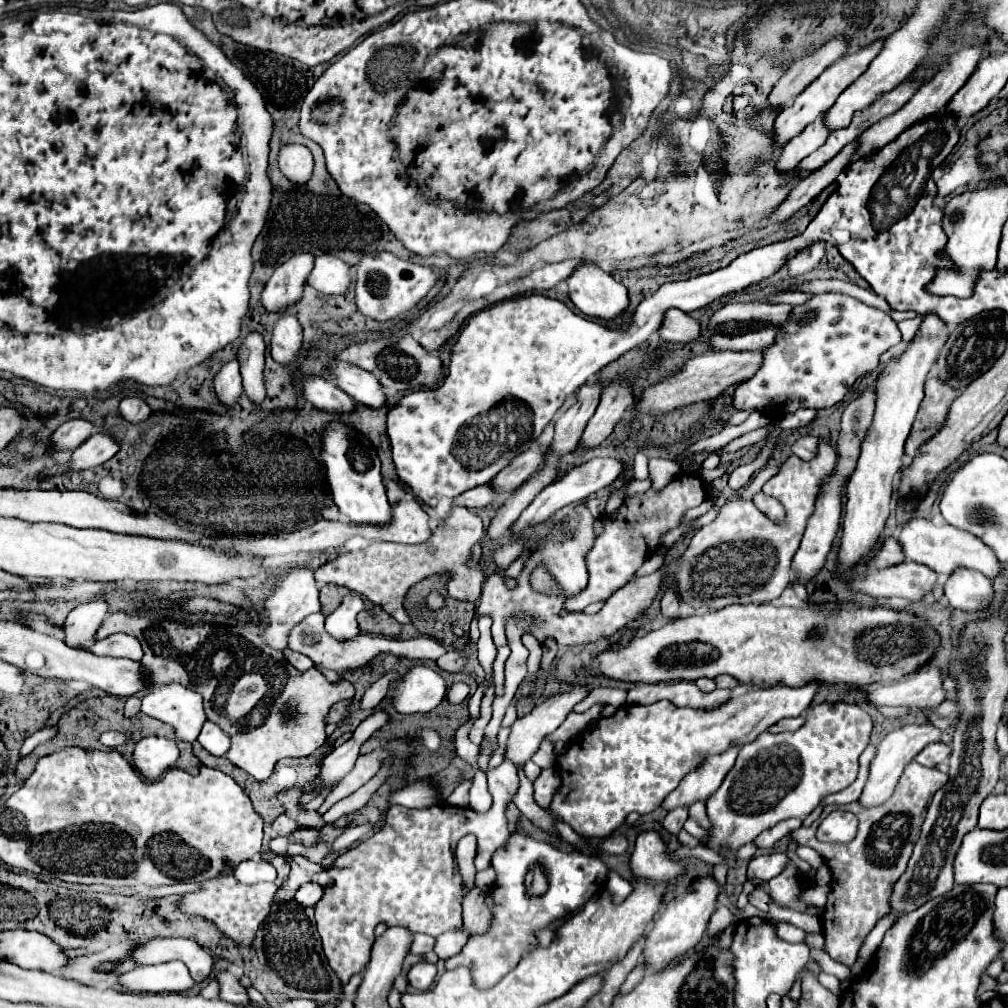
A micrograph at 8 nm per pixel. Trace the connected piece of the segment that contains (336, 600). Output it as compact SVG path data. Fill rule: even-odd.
M327 584L319 590L319 600L321 600L321 612L325 616L329 616L335 608L339 608L343 596L349 594L347 588L341 588L341 586L335 586L335 584Z

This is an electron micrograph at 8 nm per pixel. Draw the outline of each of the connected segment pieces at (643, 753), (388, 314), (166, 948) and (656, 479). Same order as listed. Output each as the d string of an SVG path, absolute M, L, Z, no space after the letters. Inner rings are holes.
M809 682L803 688L757 688L739 696L731 696L721 706L709 710L681 708L669 700L659 700L649 706L625 704L613 716L599 718L593 724L589 724L581 736L569 742L569 750L565 750L565 754L559 756L557 770L561 776L561 786L553 794L549 812L561 818L565 824L569 824L579 836L605 840L605 836L611 836L625 822L627 814L647 814L659 808L665 796L673 792L689 772L701 766L701 762L707 756L721 754L729 746L749 744L779 720L803 714L815 696L815 690L815 682Z
M381 252L377 256L363 256L357 270L357 308L363 316L373 318L377 322L387 322L399 314L413 310L429 290L441 280L441 274L429 266L417 266L407 260L399 260L389 252Z
M147 938L135 950L135 962L145 964L159 964L181 960L195 982L203 982L213 968L213 956L207 948L199 946L195 940L185 938Z
M662 458L649 459L648 468L652 490L665 488L680 473L680 466L676 462Z

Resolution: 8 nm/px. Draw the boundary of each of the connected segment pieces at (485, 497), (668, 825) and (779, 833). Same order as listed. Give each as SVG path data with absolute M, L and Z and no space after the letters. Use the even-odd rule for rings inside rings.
M483 484L477 488L471 488L463 492L461 496L453 498L453 506L463 506L463 508L485 508L489 506L497 494L491 490L491 484Z
M675 808L675 810L671 810L671 812L665 816L663 826L665 826L665 830L667 830L669 834L679 834L679 830L681 830L683 824L685 824L685 820L687 820L687 808Z
M790 818L785 822L781 822L781 824L775 824L773 828L765 830L765 832L761 832L761 836L757 836L757 840L753 840L753 842L755 842L757 848L773 848L783 836L791 834L793 830L797 830L800 827L801 822L797 818Z

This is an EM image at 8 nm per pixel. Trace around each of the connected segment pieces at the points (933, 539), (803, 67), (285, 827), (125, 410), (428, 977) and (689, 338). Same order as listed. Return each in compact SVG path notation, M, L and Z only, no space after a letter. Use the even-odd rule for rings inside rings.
M911 520L909 524L905 524L901 528L899 542L905 550L907 560L925 564L941 576L951 576L957 568L971 568L971 570L983 572L987 578L993 580L1001 572L1001 562L997 560L995 552L989 546L985 546L981 540L977 540L977 536L957 530L953 526L935 526L929 520Z
M835 38L833 44L825 44L819 52L815 52L813 56L809 58L803 58L799 62L793 64L791 70L787 70L779 82L773 86L771 94L769 94L769 108L779 112L783 110L785 106L789 106L789 102L793 102L793 98L803 90L807 88L815 78L821 76L821 72L825 68L829 68L837 58L841 58L841 54L845 52L845 44L843 38Z
M281 814L279 818L275 818L273 824L265 826L265 840L269 840L269 836L287 836L287 834L291 834L297 828L303 828L303 826L297 824L295 820L291 820L289 816Z
M129 396L129 398L123 398L121 400L121 416L131 422L131 424L143 424L143 422L149 422L153 410L147 406L145 400L137 398L137 396Z
M419 962L419 964L415 964L409 970L407 978L409 978L409 984L413 988L417 988L417 990L429 990L431 984L433 984L433 980L435 980L435 974L437 974L437 968L433 964Z
M671 308L665 314L659 334L667 342L683 342L685 344L685 342L693 342L693 340L701 338L701 324L697 320L693 320L689 314L685 314L677 308Z

